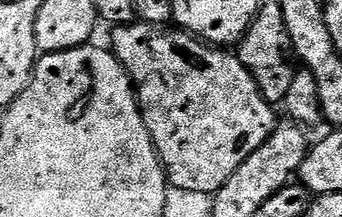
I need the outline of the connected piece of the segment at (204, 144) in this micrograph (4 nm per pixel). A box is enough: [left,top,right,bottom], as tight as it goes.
[110,22,278,194]

